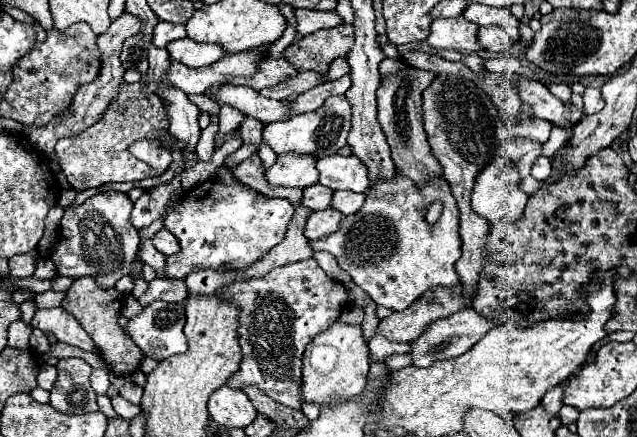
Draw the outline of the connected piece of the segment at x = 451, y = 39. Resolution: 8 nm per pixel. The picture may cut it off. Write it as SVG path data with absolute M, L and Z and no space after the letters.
M465 17L435 19L431 23L431 33L427 37L427 43L433 49L455 49L463 55L479 53L483 47L479 47L477 29L479 27L475 23L469 23Z

